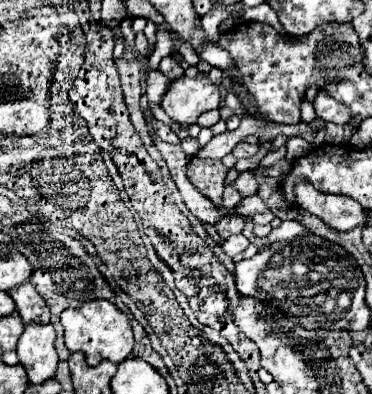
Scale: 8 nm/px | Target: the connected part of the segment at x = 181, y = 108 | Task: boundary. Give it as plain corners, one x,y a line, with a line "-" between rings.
182,76
174,80
162,98
162,110
172,118
192,124
202,112
218,108
220,92
208,80

